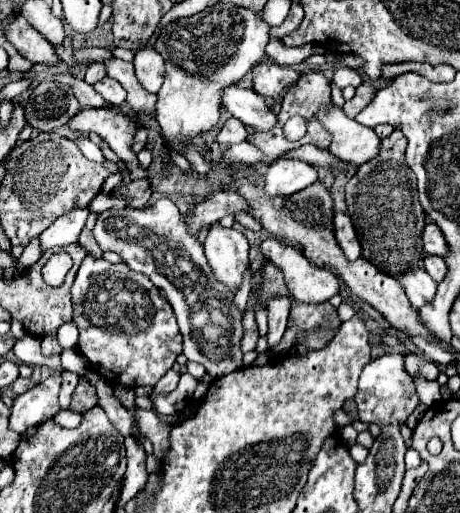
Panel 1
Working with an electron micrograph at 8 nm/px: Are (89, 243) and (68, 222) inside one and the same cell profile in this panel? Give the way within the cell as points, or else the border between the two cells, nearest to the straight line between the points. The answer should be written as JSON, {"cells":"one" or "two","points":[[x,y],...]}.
{"cells":"two","points":[[78,242],[81,231],[85,228],[88,216],[92,213]]}

